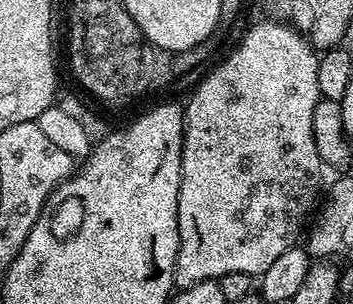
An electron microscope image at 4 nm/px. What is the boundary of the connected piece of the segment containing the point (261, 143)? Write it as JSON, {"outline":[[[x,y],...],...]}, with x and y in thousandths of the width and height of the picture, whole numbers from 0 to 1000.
{"outline":[[[802,69],[737,72],[691,112],[691,128],[669,151],[669,168],[626,217],[612,217],[555,283],[521,368],[521,497],[516,500],[516,579],[510,582],[510,641],[504,645],[504,763],[510,766],[510,826],[499,845],[493,928],[501,944],[547,941],[552,928],[618,921],[640,895],[697,895],[717,908],[745,905],[751,888],[799,842],[841,793],[861,727],[875,727],[873,701],[895,664],[895,635],[907,625],[907,559],[912,536],[901,487],[890,474],[890,355],[907,339],[901,289],[901,178],[881,138],[844,99]]]}

